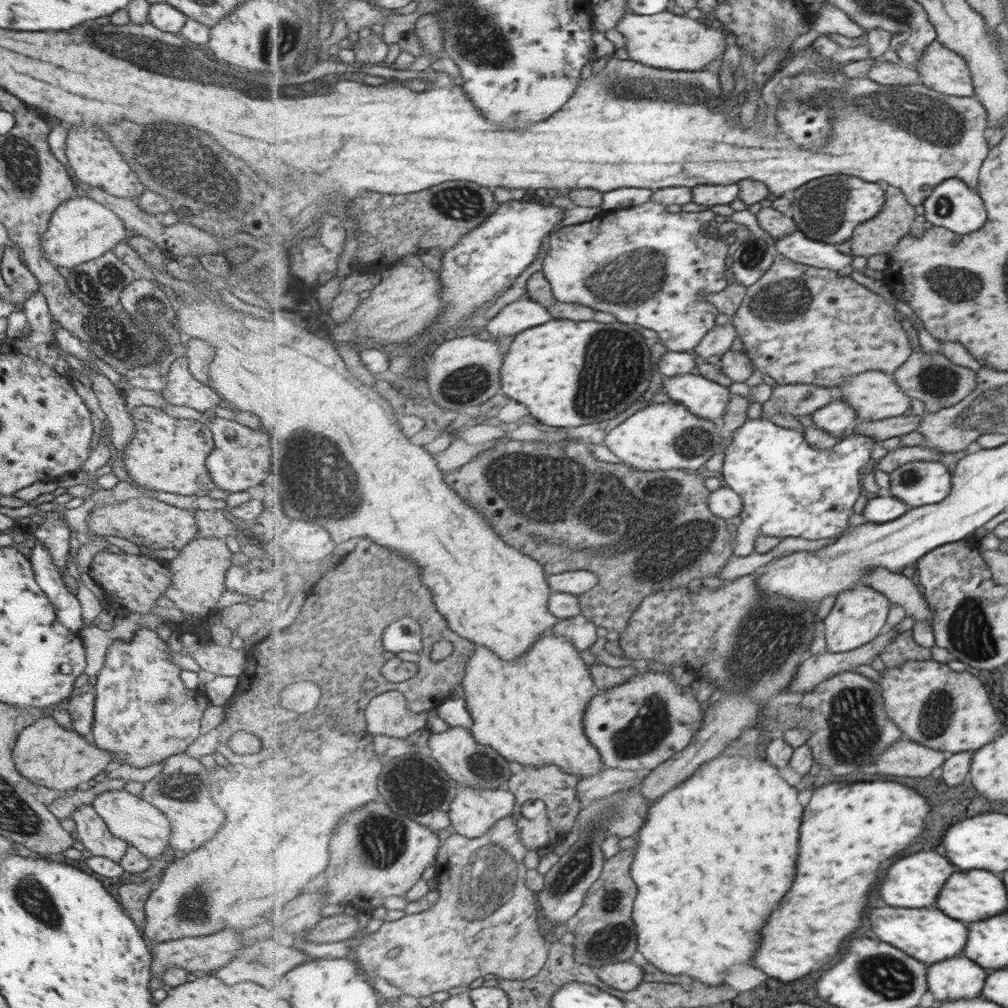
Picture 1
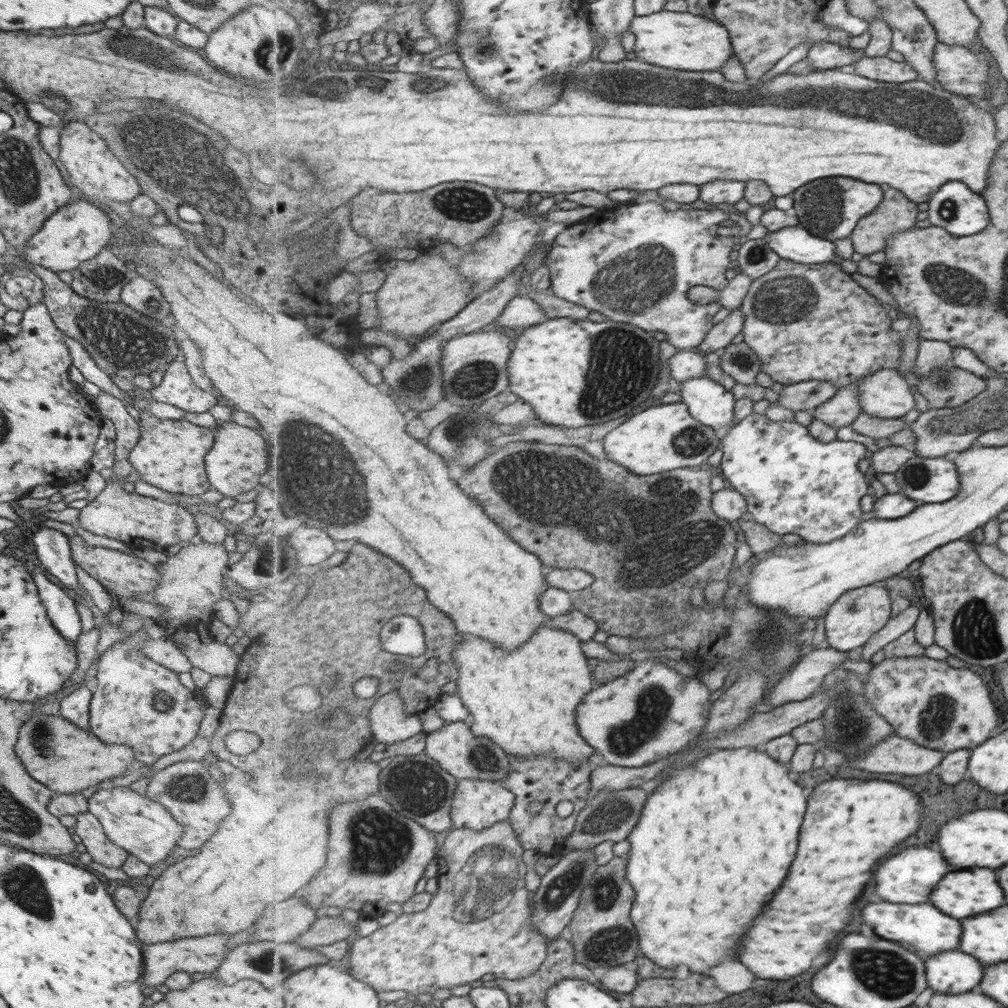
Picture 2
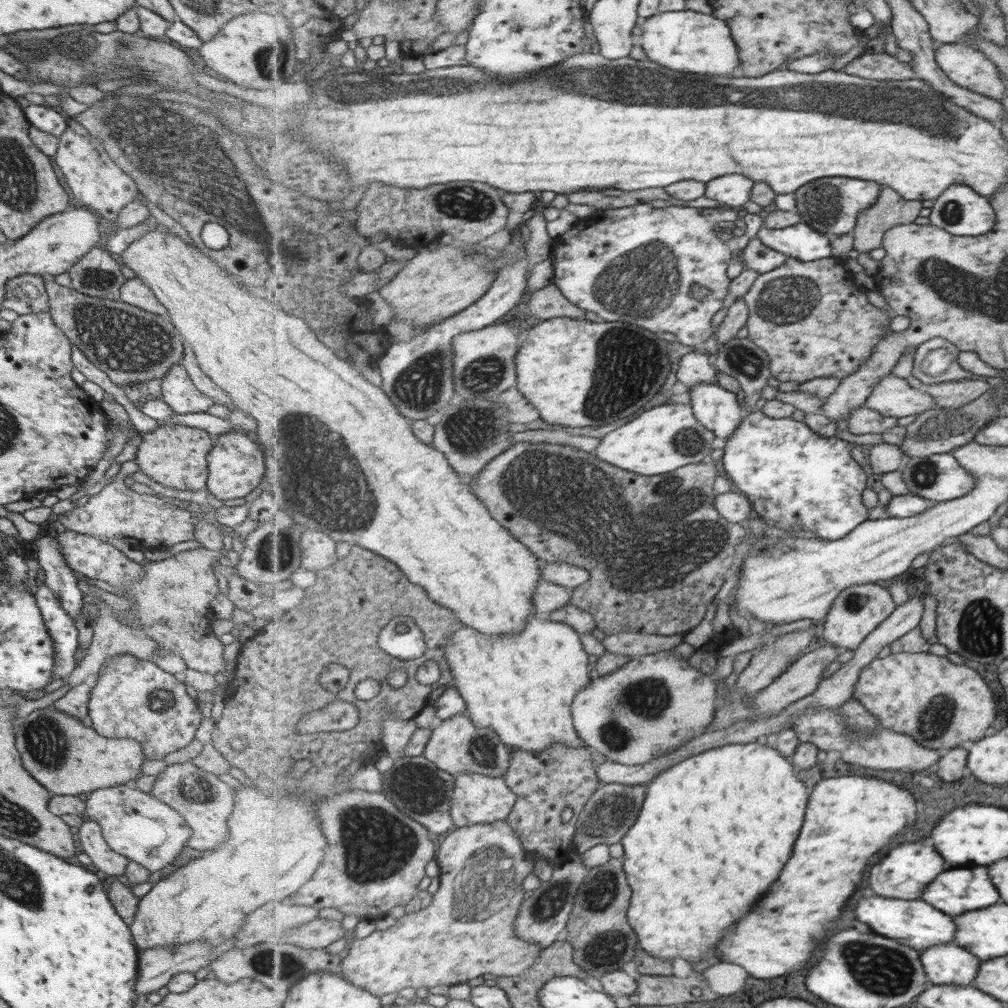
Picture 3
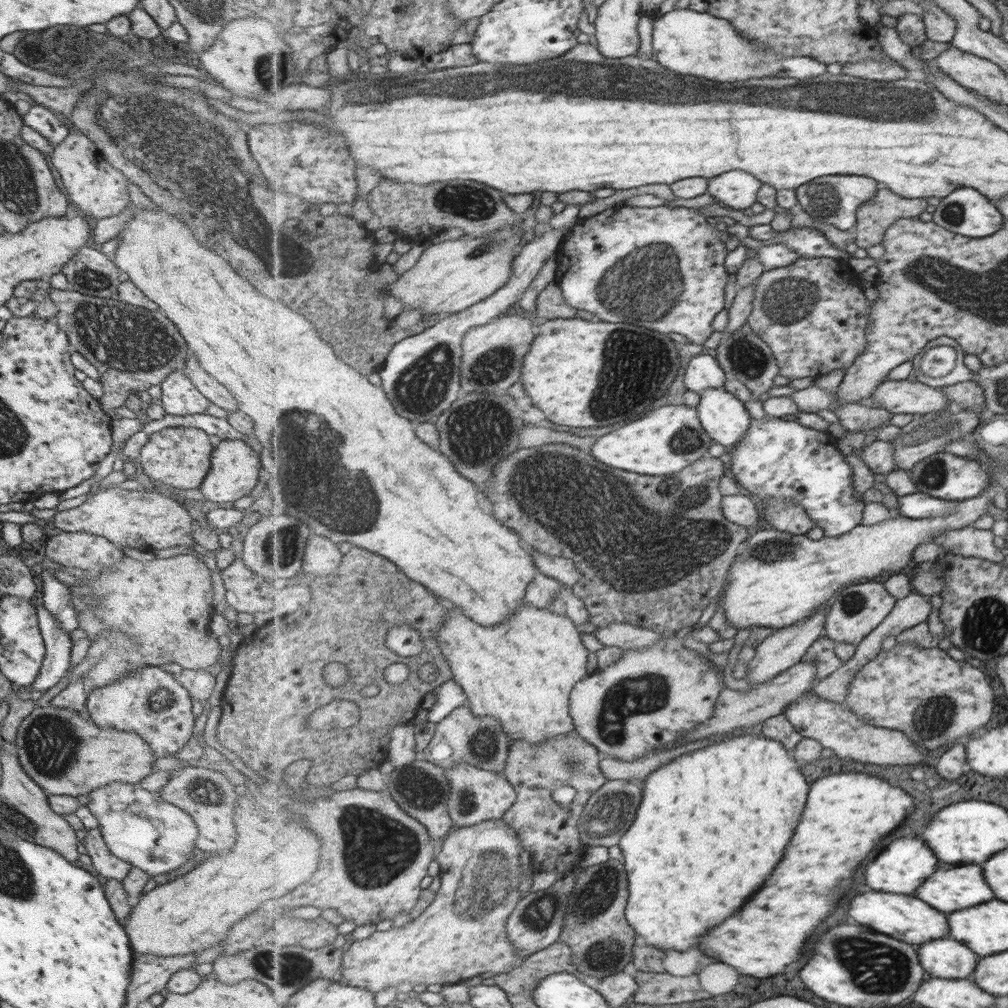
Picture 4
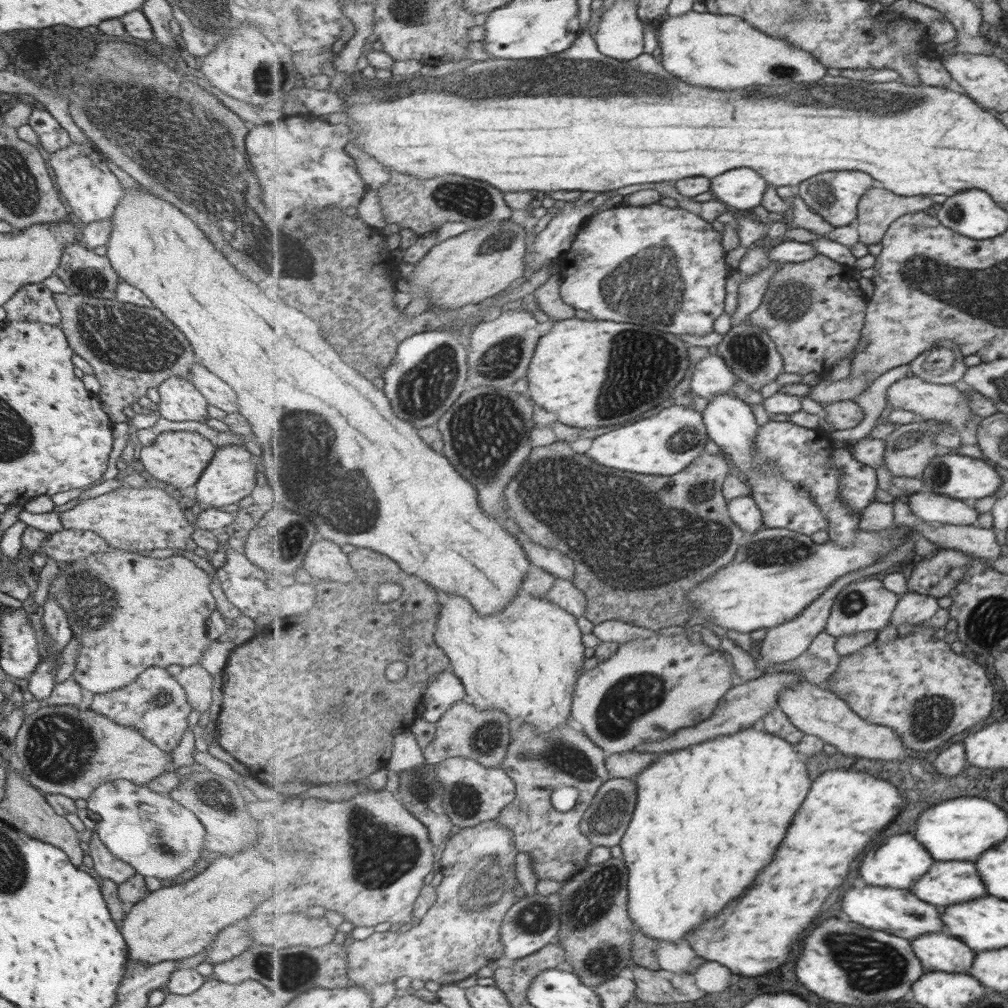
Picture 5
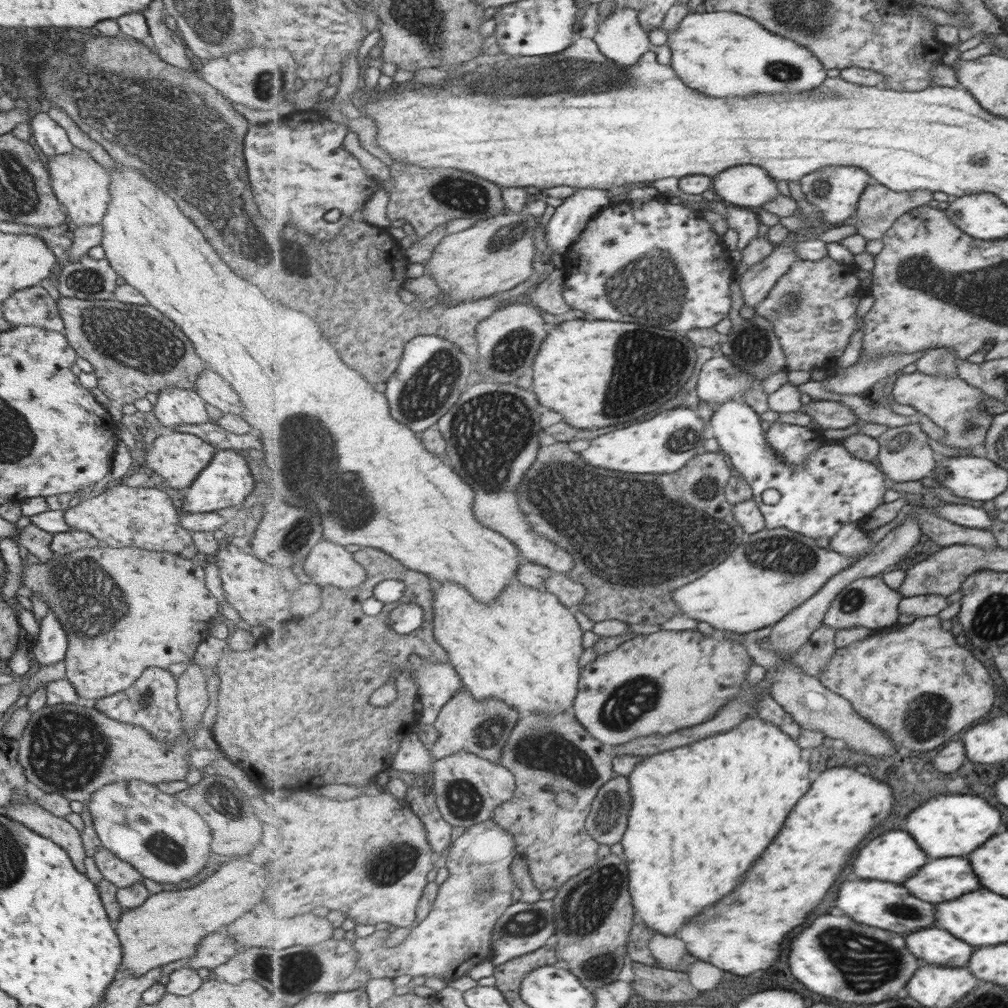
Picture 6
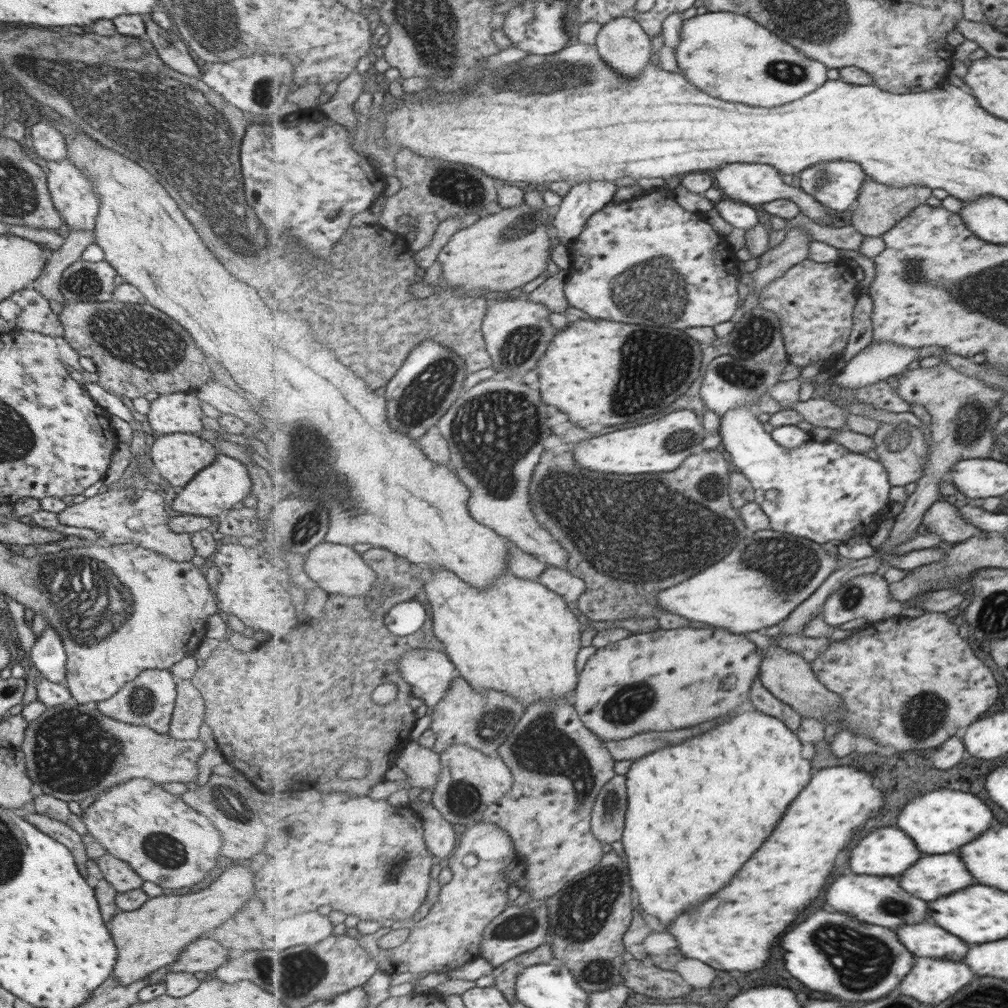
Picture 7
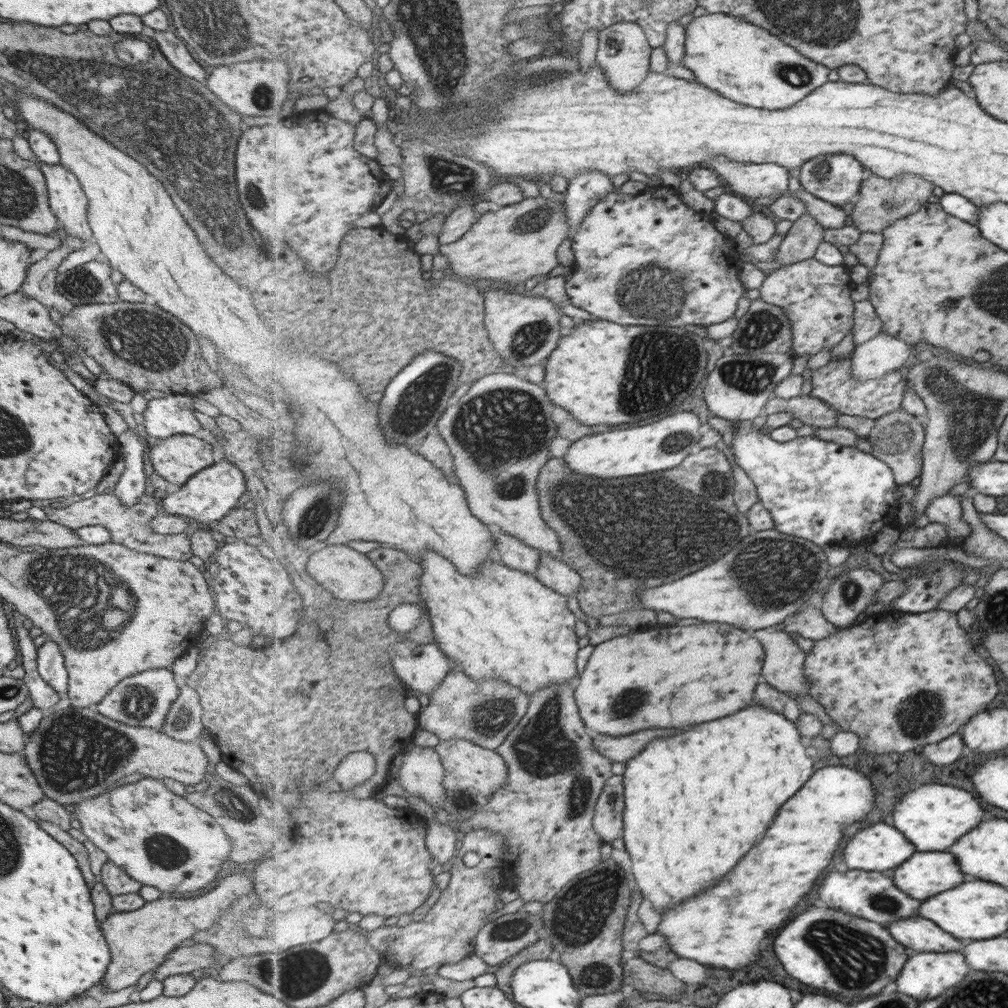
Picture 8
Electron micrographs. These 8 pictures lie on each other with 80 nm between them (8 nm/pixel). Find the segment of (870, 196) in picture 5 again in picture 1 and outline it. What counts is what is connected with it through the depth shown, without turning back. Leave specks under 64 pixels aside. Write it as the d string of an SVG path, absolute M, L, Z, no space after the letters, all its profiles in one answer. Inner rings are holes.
M885 185L886 189L886 207L883 211L867 223L859 225L855 228L854 236L849 241L853 247L852 254L855 256L863 256L865 259L875 256L875 254L889 254L893 251L903 237L909 235L909 231L921 221L915 212L915 206L907 201L906 193L902 188L893 185Z

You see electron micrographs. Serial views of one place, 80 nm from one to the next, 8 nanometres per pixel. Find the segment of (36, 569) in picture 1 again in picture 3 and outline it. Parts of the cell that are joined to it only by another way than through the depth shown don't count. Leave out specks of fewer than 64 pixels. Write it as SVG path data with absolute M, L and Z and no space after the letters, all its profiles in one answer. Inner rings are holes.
M36 580L36 587L35 602L54 648L51 680L64 679L74 669L73 653L78 646L78 630L49 586Z

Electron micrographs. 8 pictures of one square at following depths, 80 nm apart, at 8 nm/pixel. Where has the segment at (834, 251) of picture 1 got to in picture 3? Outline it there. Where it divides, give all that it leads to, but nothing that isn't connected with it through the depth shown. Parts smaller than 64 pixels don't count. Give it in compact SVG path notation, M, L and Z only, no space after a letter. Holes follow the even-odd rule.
M803 222L779 230L762 226L756 237L766 246L801 261L834 256L830 237Z

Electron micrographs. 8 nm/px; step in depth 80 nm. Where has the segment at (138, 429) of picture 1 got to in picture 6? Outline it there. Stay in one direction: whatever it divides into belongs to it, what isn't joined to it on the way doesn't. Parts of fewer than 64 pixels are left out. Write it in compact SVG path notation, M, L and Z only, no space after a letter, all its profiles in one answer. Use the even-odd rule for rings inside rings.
M168 430L155 437L150 447L144 450L141 461L150 468L149 471L153 473L155 479L160 479L162 483L179 490L191 485L191 482L199 475L199 471L207 466L217 449L218 446L208 443L207 440L203 441L193 434Z

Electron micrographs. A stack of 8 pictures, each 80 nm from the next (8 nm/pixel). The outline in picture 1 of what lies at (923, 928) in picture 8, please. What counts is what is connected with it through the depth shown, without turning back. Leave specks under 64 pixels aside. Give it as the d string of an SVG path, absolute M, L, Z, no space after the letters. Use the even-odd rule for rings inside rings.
M960 953L928 965L929 994L937 1000L969 1000L980 996L987 971Z

